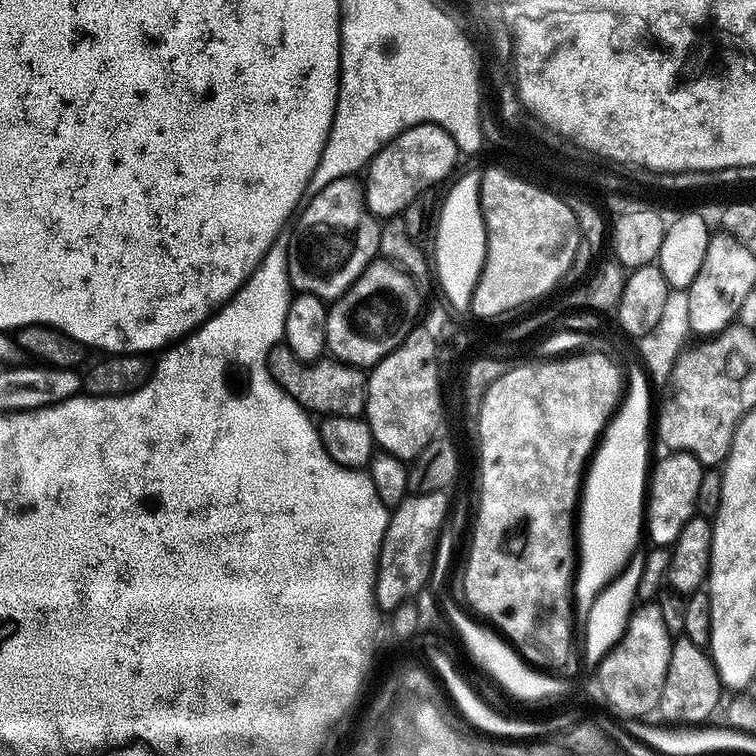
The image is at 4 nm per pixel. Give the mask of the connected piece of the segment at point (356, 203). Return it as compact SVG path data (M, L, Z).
M359 179L330 182L330 186L319 189L313 196L316 197L303 205L302 211L294 220L296 229L288 240L288 277L296 292L309 292L320 300L331 302L339 298L368 269L369 264L377 259L381 221L373 216L364 201L364 185Z

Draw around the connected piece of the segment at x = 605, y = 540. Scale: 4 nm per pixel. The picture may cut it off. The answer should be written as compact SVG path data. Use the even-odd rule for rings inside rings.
M637 366L586 468L582 499L578 504L578 567L574 573L576 607L584 614L640 548L640 536L642 540L642 529L646 524L646 477L650 472L648 386L650 380L645 369Z

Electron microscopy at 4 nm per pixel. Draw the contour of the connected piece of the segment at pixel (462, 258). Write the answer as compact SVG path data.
M479 171L464 172L460 177L458 176L447 185L444 192L442 218L438 218L438 234L434 249L434 255L436 255L436 260L434 256L434 276L436 272L436 280L444 291L443 299L452 308L456 306L464 308L470 300L468 296L474 294L478 286L478 278L482 274L488 241L484 211L480 205L481 173Z

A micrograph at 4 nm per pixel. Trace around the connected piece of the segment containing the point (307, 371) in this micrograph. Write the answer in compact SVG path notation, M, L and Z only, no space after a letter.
M276 344L268 352L268 369L274 382L294 402L298 402L309 413L326 416L364 416L368 397L368 378L353 364L343 364L335 358L321 358L305 362L288 349L287 344Z

